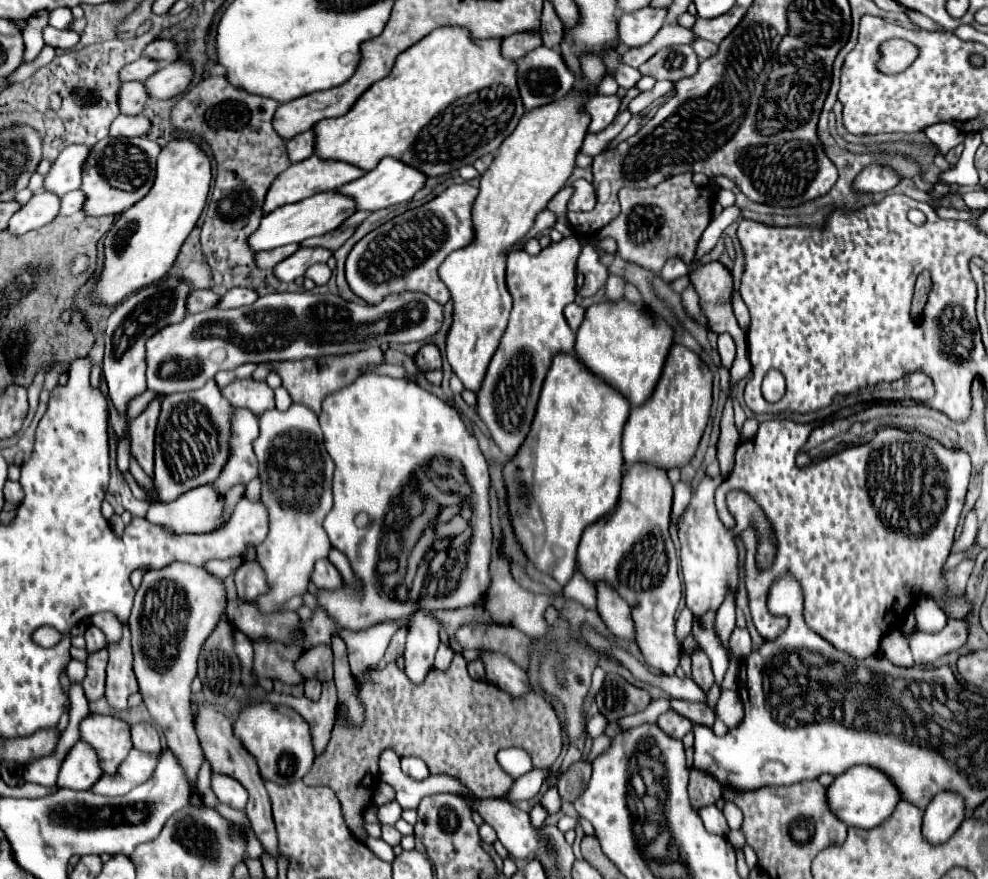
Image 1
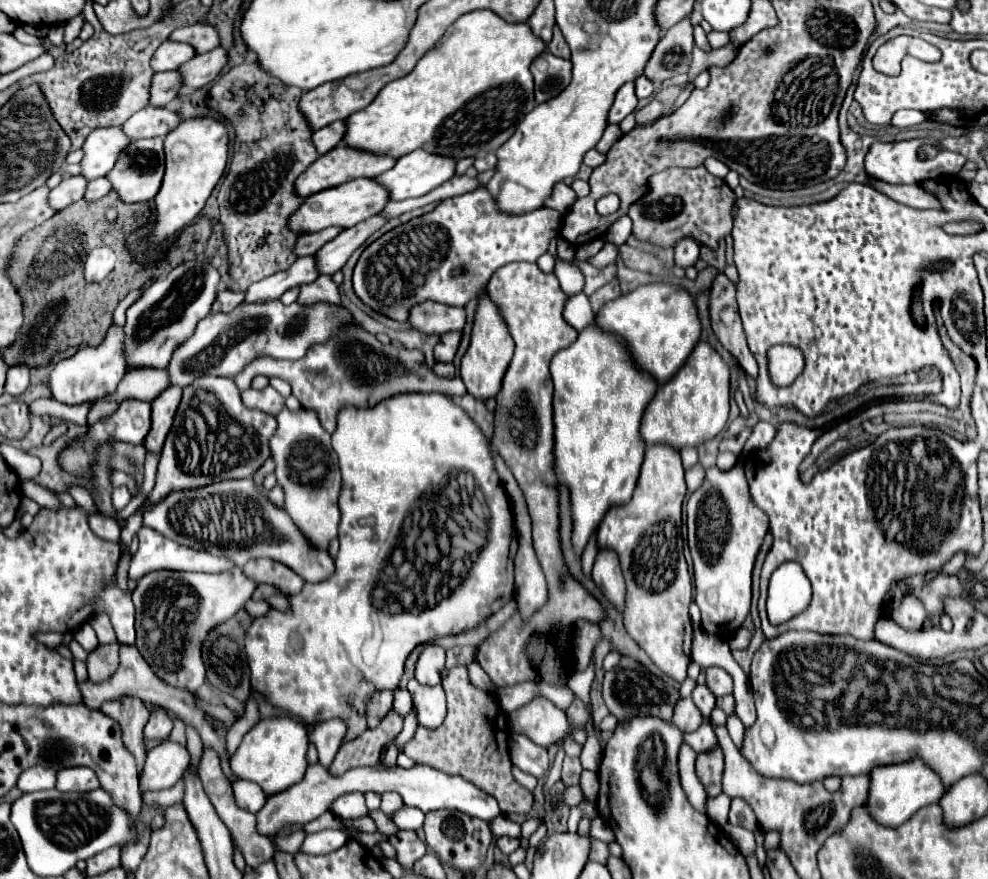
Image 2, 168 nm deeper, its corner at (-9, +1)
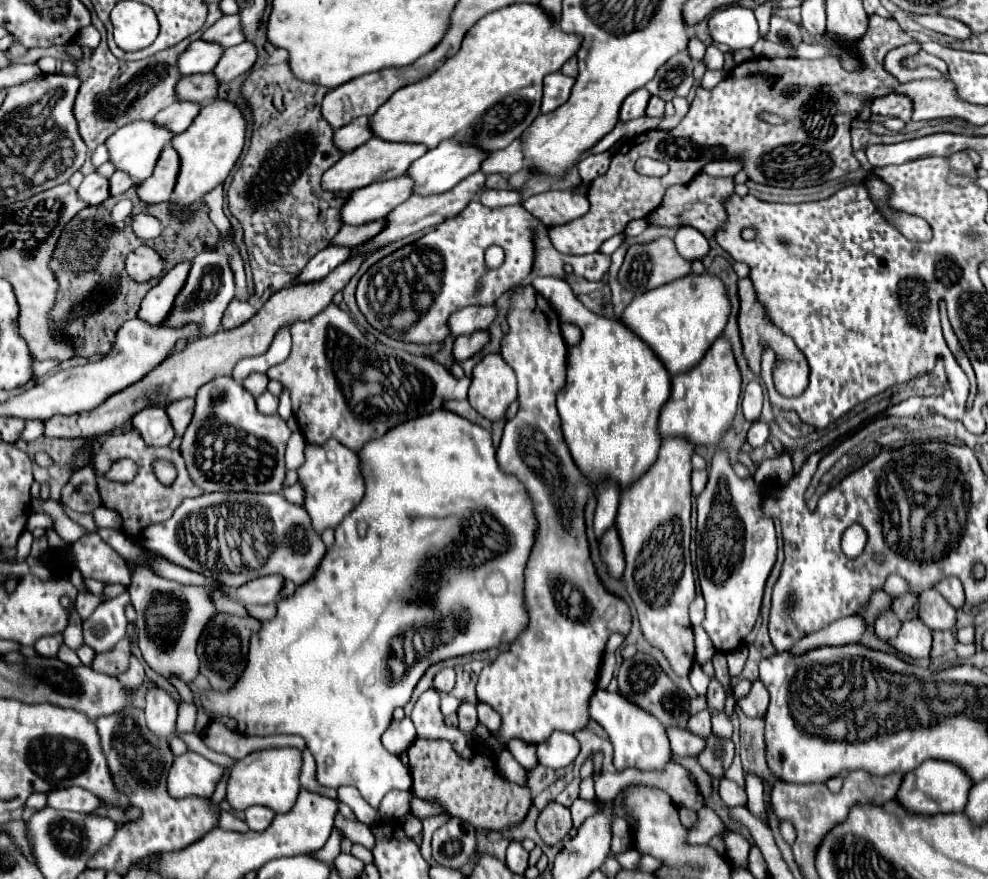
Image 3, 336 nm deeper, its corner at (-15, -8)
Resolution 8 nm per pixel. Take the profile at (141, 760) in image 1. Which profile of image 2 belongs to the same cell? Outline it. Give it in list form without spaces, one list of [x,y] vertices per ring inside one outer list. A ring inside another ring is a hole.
[[[162,742],[148,750],[146,762],[140,774],[140,790],[164,790],[172,788],[180,778],[186,766],[190,764],[190,754],[184,746],[176,742]]]

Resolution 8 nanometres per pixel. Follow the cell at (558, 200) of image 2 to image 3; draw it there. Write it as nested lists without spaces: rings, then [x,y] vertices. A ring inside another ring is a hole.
[[[572,189],[544,191],[544,193],[528,197],[522,205],[528,213],[532,213],[546,227],[564,225],[588,213],[586,195],[574,193]]]

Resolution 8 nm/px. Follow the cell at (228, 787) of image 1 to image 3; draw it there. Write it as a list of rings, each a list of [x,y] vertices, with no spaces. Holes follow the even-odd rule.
[[[256,805],[256,807],[252,807],[252,809],[248,809],[248,811],[244,813],[244,819],[246,819],[246,823],[248,823],[248,827],[250,827],[252,831],[264,831],[264,829],[268,829],[268,825],[272,823],[274,813],[272,813],[270,809],[264,809],[264,807]]]

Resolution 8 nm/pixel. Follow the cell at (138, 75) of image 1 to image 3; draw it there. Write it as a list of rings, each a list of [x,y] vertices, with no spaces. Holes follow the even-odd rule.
[[[198,39],[186,49],[186,53],[180,55],[180,73],[182,75],[210,73],[220,61],[222,53],[224,53],[224,47],[220,43]]]

